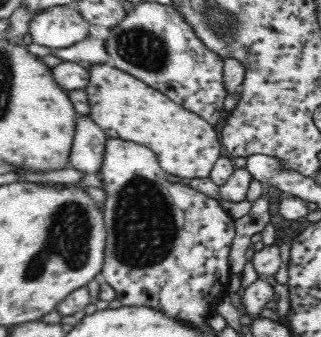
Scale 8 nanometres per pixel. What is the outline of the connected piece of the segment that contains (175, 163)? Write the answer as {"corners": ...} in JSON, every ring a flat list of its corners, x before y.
{"corners":[[111,63,95,64,95,66,89,67,89,73,91,73,91,82,89,82,85,91,87,91,89,105,91,105,90,118,93,123,107,129,111,137,133,141,150,148,156,154,160,167,169,175,173,174,173,176,187,178,188,180,209,178,214,164,221,156,220,133,216,127,199,114,183,108,162,92,115,68]]}

